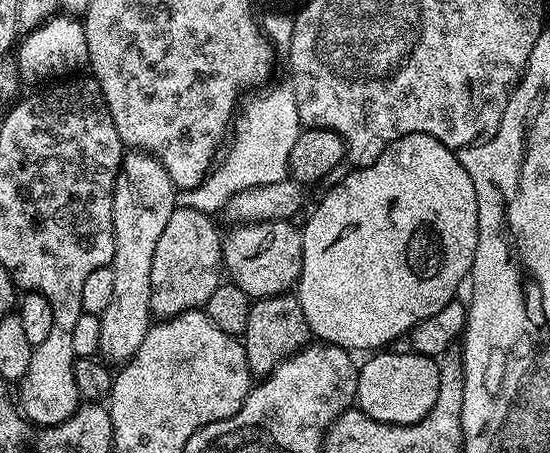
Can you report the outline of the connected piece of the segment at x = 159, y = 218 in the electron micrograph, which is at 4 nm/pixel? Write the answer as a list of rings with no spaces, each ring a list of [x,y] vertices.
[[[139,151],[125,152],[112,196],[114,255],[110,267],[114,271],[114,296],[110,298],[106,311],[98,314],[98,353],[105,362],[131,361],[138,347],[142,347],[142,339],[146,339],[148,326],[153,324],[150,267],[154,264],[154,247],[158,247],[158,239],[162,231],[166,231],[166,223],[177,207],[178,190],[159,159]]]

